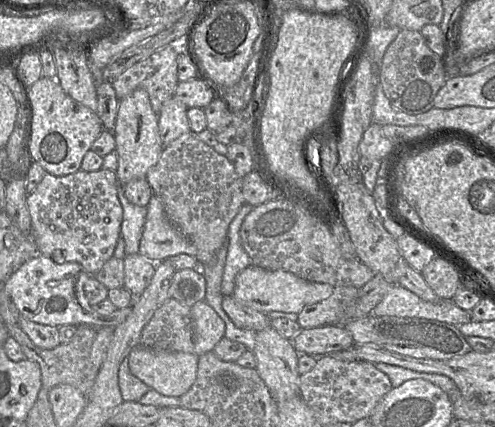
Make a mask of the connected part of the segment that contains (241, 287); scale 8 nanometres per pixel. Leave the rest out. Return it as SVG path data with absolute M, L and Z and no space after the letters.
M251 265L237 275L232 296L240 303L263 313L281 311L299 314L306 305L329 298L333 290L330 284L310 282L288 271Z

